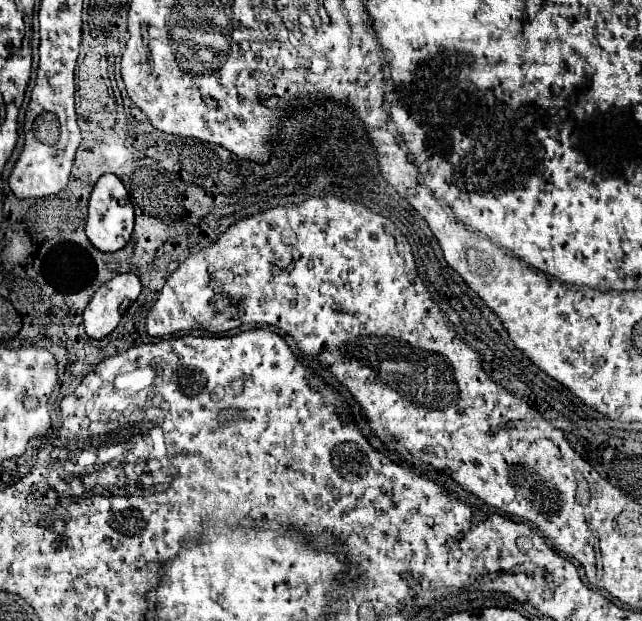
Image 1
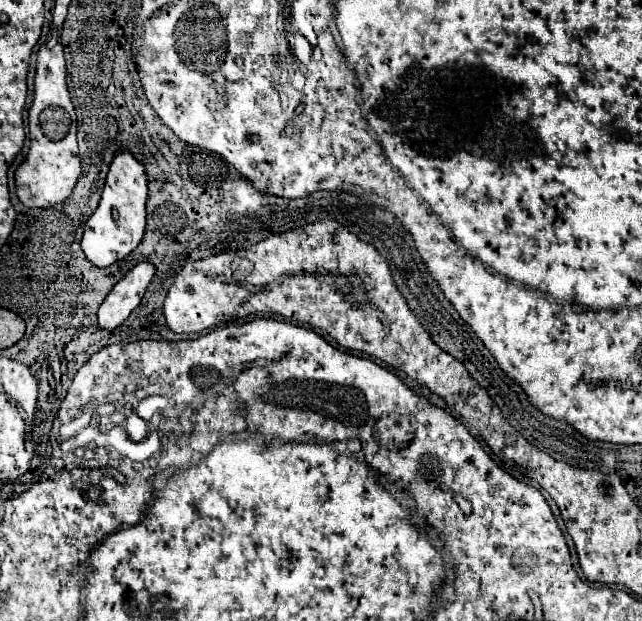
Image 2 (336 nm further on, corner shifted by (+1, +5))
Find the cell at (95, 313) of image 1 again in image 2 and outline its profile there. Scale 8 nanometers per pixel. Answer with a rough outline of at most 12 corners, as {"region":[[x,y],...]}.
{"region":[[138,263],[108,293],[98,325],[114,329],[140,305],[154,265]]}

